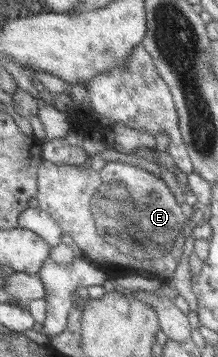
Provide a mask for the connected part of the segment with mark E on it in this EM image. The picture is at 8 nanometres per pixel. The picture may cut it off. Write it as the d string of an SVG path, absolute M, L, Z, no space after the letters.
M41 161L37 168L36 178L37 191L34 196L38 202L36 208L47 212L48 216L50 216L50 218L52 218L52 220L61 228L63 234L66 234L68 238L72 238L72 242L74 242L82 251L82 254L90 260L89 264L93 265L96 269L102 270L111 281L116 277L131 275L138 275L153 280L169 280L173 275L176 264L179 263L181 257L183 241L191 230L190 225L187 223L188 220L180 209L180 205L174 201L172 193L169 193L168 187L166 187L160 176L154 175L141 167L137 167L136 164L130 165L117 161L106 161L102 169L98 171L94 171L91 167L77 168L77 166L55 165L48 161Z

